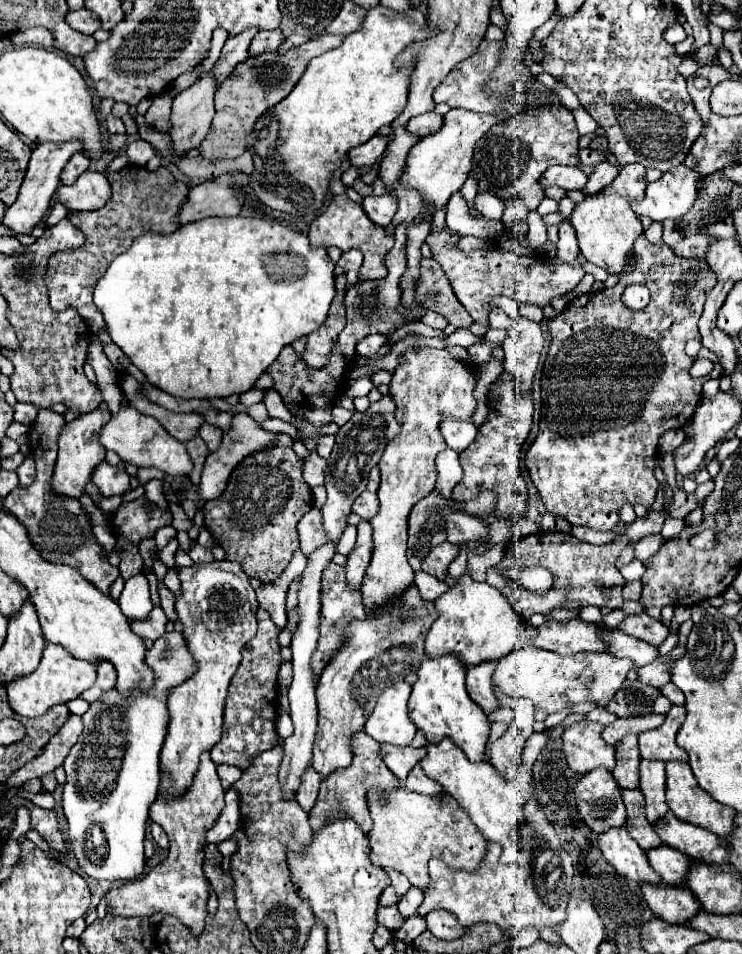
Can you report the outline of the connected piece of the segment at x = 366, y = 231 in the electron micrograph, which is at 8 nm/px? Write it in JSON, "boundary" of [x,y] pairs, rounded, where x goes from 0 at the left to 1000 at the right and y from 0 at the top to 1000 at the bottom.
{"boundary":[[[465,203],[451,205],[446,210],[446,214],[441,216],[441,220],[419,233],[416,252],[422,258],[435,258],[435,260],[457,258],[462,264],[473,262],[473,260],[484,260],[492,266],[489,279],[484,283],[484,294],[508,294],[508,291],[516,291],[522,287],[522,281],[516,277],[516,268],[527,262],[527,258],[532,254],[527,249],[527,245],[522,245],[522,239],[503,235],[497,231],[497,226],[489,222],[489,218],[481,212],[470,210]]]}

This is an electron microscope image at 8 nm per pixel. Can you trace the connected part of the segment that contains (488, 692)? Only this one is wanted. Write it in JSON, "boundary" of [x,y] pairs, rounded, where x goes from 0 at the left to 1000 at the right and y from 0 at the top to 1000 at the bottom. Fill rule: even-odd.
{"boundary":[[[648,694],[629,698],[629,725],[632,730],[654,744],[654,748],[664,746],[670,742],[670,732],[662,721],[662,706],[667,702],[670,694]]]}

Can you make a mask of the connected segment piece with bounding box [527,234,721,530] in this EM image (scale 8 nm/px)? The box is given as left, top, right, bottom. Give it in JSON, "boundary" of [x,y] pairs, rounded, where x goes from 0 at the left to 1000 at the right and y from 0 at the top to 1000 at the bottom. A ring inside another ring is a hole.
{"boundary":[[[867,245],[853,258],[850,277],[853,283],[842,283],[834,289],[832,300],[783,308],[772,312],[756,329],[740,335],[743,361],[729,396],[732,428],[726,455],[710,472],[710,493],[735,532],[748,541],[767,545],[772,551],[791,551],[799,556],[826,556],[834,547],[832,532],[837,528],[861,526],[872,532],[880,528],[888,512],[883,501],[883,478],[891,455],[929,442],[947,417],[947,400],[966,396],[972,390],[966,373],[947,365],[945,373],[961,377],[964,386],[950,396],[937,398],[929,392],[934,377],[923,371],[923,361],[929,356],[945,356],[939,338],[947,327],[953,304],[966,298],[966,289],[961,289],[956,277],[939,270],[918,270],[896,254],[875,256]],[[850,298],[867,298],[877,306],[877,317],[861,327],[842,323],[837,317],[840,304]]]}

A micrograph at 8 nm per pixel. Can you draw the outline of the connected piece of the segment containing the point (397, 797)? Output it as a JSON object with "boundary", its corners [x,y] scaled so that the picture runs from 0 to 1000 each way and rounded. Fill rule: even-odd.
{"boundary":[[[535,824],[530,828],[500,826],[495,841],[503,857],[503,868],[497,872],[500,904],[511,910],[530,910],[546,916],[557,929],[573,933],[578,927],[575,904],[584,897],[594,897],[611,910],[640,912],[646,908],[656,883],[632,853],[602,830],[573,834],[554,830],[549,824]]]}

